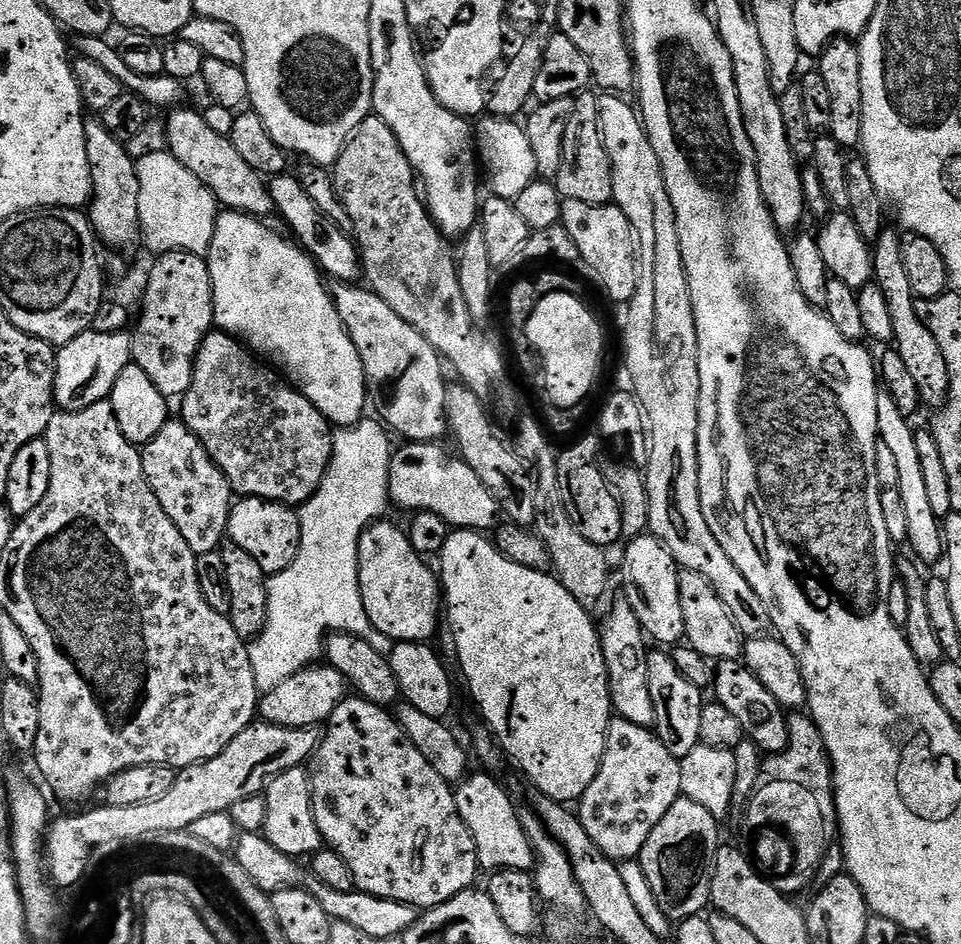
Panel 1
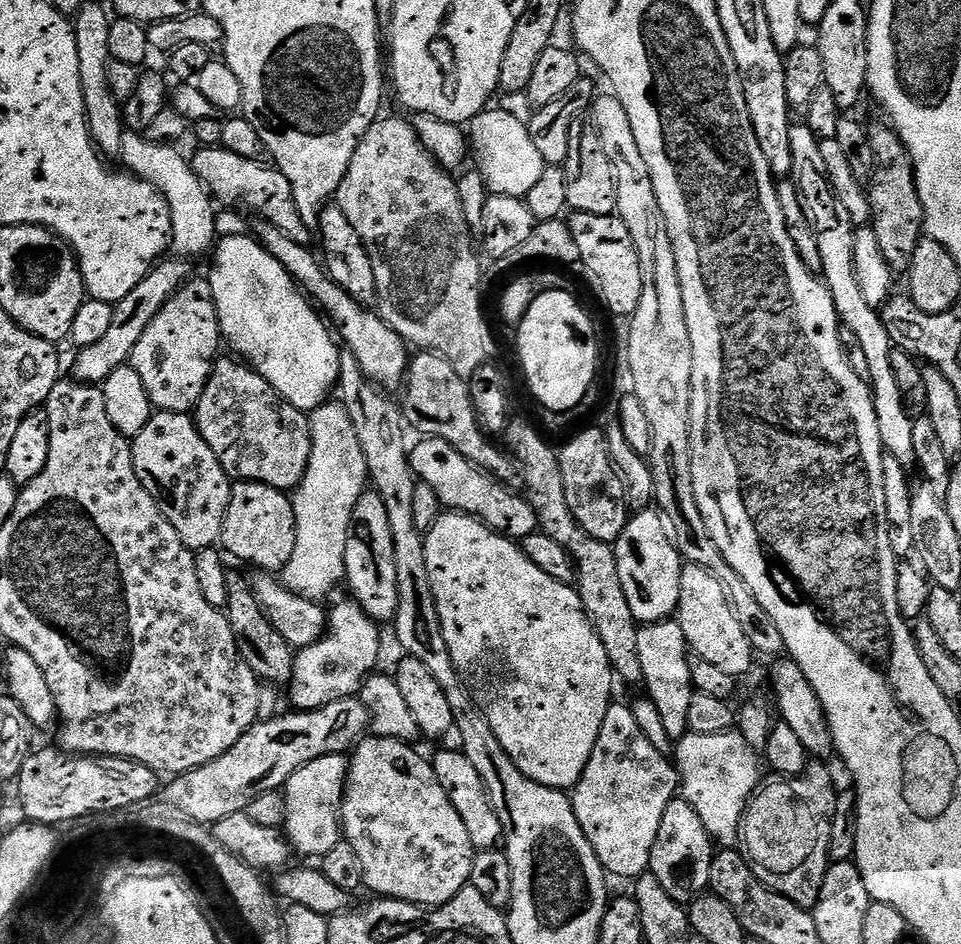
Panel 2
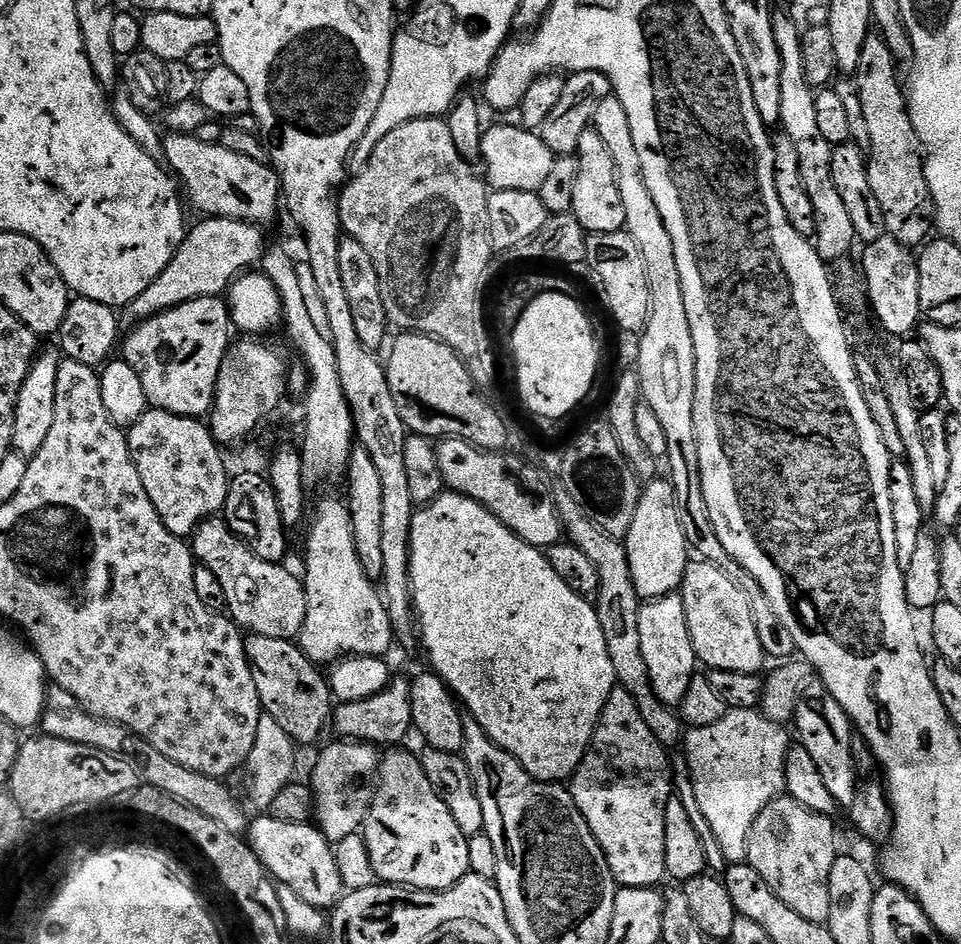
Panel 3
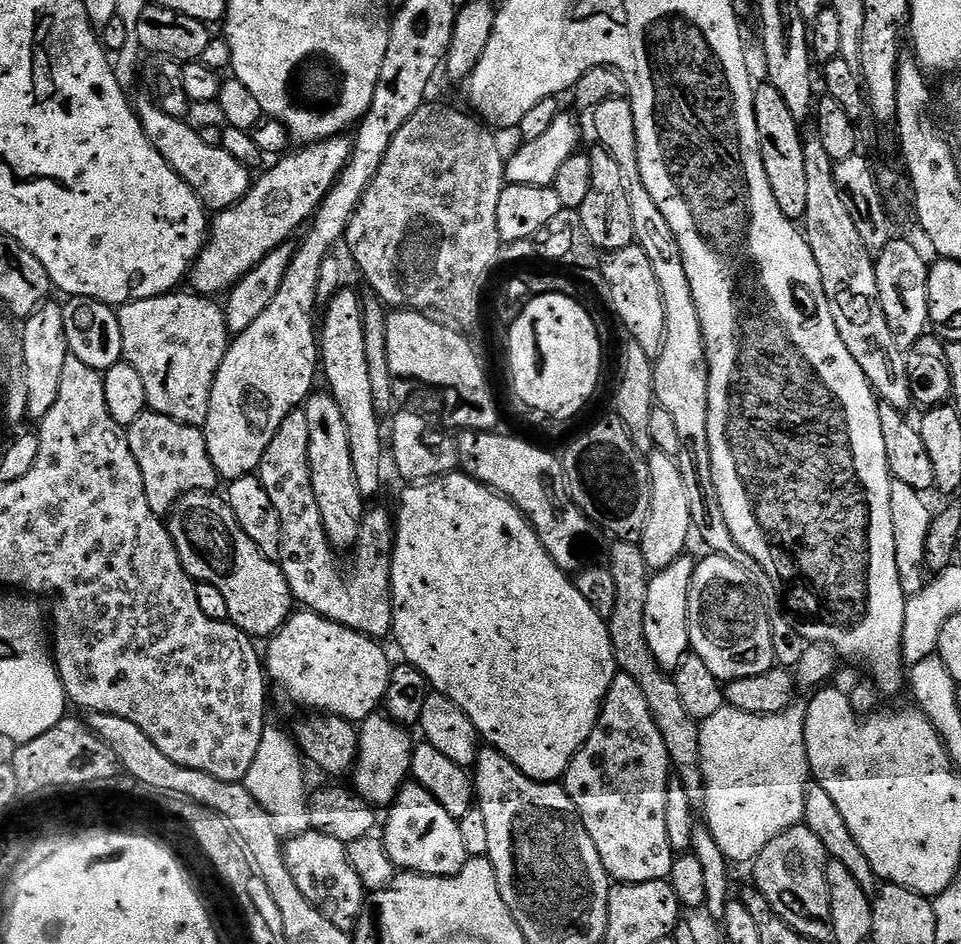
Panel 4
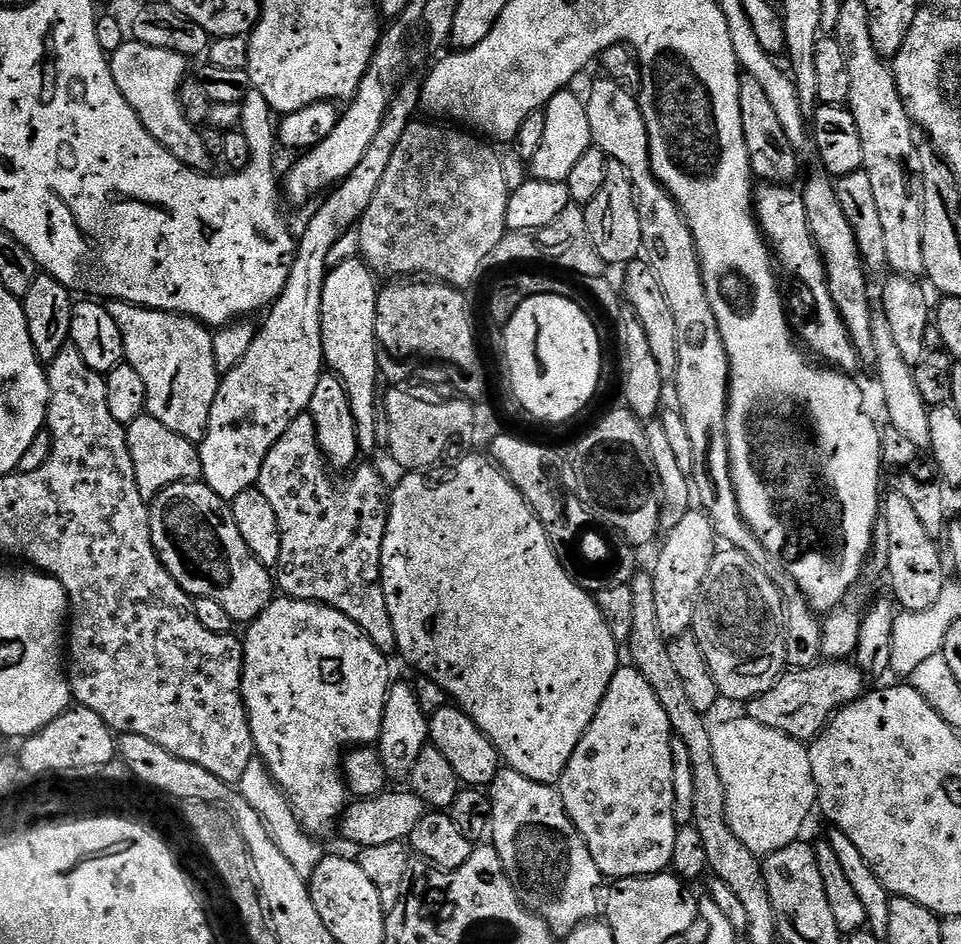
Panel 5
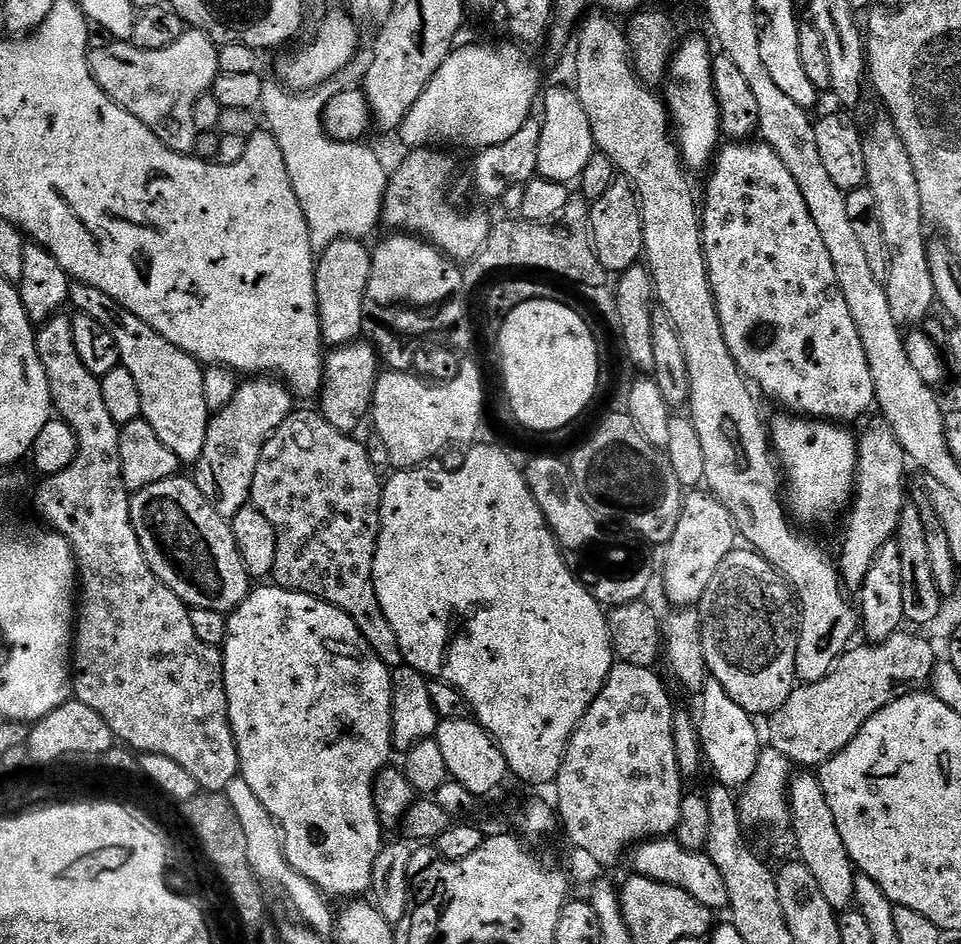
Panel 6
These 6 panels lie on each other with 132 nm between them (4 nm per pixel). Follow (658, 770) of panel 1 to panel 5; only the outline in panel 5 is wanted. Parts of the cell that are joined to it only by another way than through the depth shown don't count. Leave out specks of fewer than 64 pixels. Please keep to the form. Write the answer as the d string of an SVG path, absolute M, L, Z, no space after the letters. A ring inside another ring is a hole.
M631 666L617 667L614 678L610 678L610 686L606 686L606 698L602 698L602 706L598 706L598 710L594 714L594 722L590 722L582 742L578 742L578 750L574 750L558 785L560 797L566 806L566 814L574 822L578 834L582 834L582 838L590 850L590 858L594 858L594 866L598 866L601 877L621 880L635 876L656 876L671 865L674 858L674 838L678 827L674 814L673 739L670 718L666 718L666 710L662 710L658 697L655 696L654 690L650 687L650 682L646 682L646 678L642 678L642 674L637 668Z

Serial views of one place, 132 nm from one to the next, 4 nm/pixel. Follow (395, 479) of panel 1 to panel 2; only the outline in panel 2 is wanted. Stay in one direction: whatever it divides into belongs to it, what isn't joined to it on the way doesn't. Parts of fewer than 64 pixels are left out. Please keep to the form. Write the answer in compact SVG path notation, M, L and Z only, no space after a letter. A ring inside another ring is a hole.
M420 438L411 445L410 459L412 462L412 473L416 475L417 481L426 486L430 486L430 490L434 490L434 494L438 494L441 505L445 509L454 512L463 512L465 516L475 516L477 520L483 522L493 532L501 533L513 542L523 542L530 533L537 531L536 515L534 514L534 506L530 506L527 495L520 496L509 485L500 483L494 476L488 475L487 472L470 463L462 454L458 454L458 450L454 450L454 446L450 446L450 442L438 440L435 438Z

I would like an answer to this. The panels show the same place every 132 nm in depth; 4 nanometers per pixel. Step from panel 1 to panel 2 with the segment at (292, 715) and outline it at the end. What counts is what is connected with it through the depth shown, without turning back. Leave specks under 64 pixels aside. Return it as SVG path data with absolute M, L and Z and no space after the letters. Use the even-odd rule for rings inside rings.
M345 598L337 602L328 612L328 631L322 639L310 646L299 649L292 661L292 678L286 685L288 696L292 699L291 707L297 712L313 712L330 702L353 699L359 693L365 680L377 671L376 663L380 660L380 632L375 620L368 617L356 605L355 600Z

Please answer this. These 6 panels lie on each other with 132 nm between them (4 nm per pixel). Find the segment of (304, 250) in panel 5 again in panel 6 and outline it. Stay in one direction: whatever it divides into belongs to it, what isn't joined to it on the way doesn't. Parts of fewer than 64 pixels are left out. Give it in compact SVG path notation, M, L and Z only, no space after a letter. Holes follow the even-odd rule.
M248 378L237 387L230 406L215 413L209 419L206 430L206 446L202 446L202 458L194 466L194 479L198 490L218 510L218 514L231 518L238 514L252 499L254 470L258 470L258 458L266 442L286 422L294 410L294 397L276 378Z

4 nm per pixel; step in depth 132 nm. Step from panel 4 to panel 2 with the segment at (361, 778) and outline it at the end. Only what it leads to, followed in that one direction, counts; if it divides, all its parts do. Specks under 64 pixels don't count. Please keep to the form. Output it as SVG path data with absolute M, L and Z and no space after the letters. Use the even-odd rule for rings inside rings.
M347 755L323 756L306 762L284 783L282 789L286 802L283 833L297 853L322 858L326 850L338 846L342 838L340 803L344 801L344 786L348 782Z

